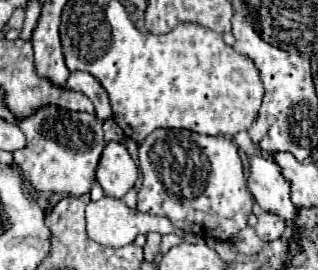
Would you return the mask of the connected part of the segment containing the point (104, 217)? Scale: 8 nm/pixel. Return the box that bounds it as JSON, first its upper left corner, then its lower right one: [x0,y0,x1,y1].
[87,196,201,248]

